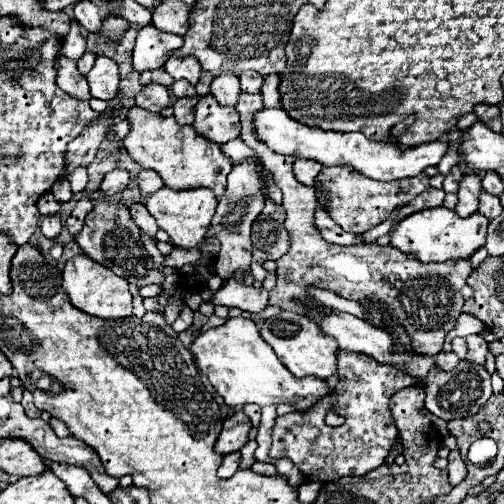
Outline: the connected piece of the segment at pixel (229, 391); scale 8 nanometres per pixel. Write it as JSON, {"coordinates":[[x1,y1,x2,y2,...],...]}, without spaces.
{"coordinates":[[243,316,229,318,227,324,211,328,197,336,191,346,191,354,197,358,197,366,209,378,219,396,223,396,227,406,239,404,291,404,297,412,307,412,325,396,331,396,331,390,325,380,317,376,297,378,293,376,275,356,273,348,261,338,257,324]]}

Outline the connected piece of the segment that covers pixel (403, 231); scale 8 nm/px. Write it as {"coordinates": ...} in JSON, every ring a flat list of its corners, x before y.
{"coordinates":[[439,206,431,210,421,210,401,220,395,226,395,230,391,230,391,244,409,256,415,256,421,262,465,260,465,258,471,258,475,250,485,246,487,226,489,226,489,220,481,212,461,218,455,210]]}

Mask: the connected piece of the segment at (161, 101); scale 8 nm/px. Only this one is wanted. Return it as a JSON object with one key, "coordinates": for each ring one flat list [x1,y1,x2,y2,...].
{"coordinates":[[147,84,135,96,135,104,149,112,161,112,169,104,169,92,161,84]]}

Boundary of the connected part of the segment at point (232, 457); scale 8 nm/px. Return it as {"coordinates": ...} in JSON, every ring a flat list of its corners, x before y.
{"coordinates":[[231,452,223,458,219,470,217,470,217,476,219,478,231,478,237,470,239,470,239,460,241,460,241,454,239,452]]}

